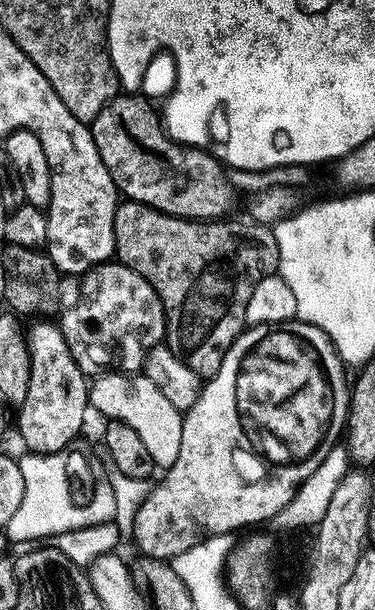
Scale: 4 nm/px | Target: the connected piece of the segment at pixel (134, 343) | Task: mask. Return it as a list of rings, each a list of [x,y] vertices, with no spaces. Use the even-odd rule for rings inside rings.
[[[105,262],[89,268],[82,280],[80,301],[69,308],[67,305],[58,316],[58,327],[70,346],[74,362],[78,362],[85,374],[97,370],[139,373],[144,366],[146,349],[161,343],[166,336],[164,307],[154,286],[150,286],[142,274],[119,262]],[[143,332],[144,344],[140,341]]]

